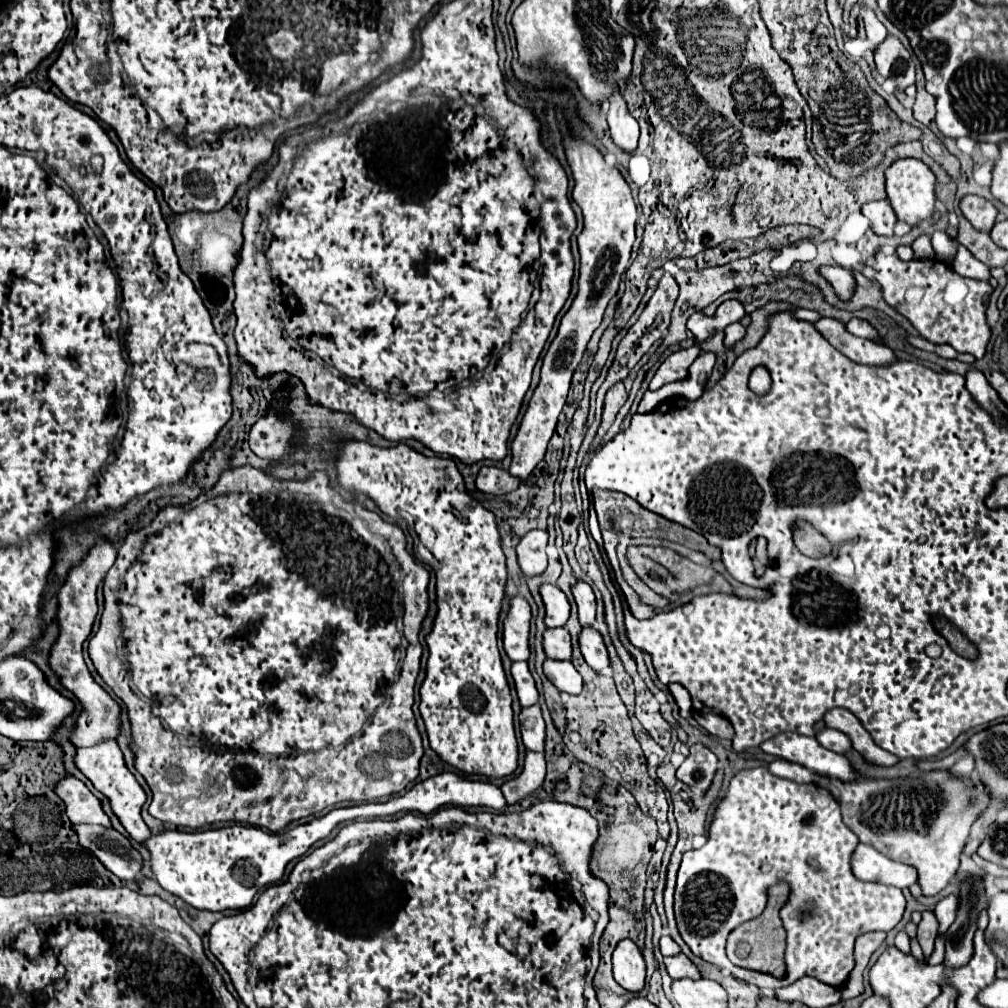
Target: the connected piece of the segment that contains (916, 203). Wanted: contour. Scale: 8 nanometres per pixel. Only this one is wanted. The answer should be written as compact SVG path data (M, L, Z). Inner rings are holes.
M898 159L894 161L886 171L886 193L890 199L890 205L898 219L906 221L910 227L916 227L920 221L934 215L934 203L936 203L936 175L932 169L922 163L920 159Z

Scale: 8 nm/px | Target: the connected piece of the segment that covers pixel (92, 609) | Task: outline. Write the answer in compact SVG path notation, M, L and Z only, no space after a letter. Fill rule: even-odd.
M98 541L98 545L90 549L90 553L82 559L82 563L68 573L64 587L58 593L60 637L52 647L50 667L60 675L64 687L70 689L84 707L84 711L78 717L78 725L72 733L72 743L76 747L94 747L98 743L104 743L104 739L116 741L120 735L120 727L122 727L122 719L120 719L122 707L98 683L94 683L82 657L82 643L90 635L94 617L98 613L96 589L98 589L98 583L108 573L108 569L114 565L114 561L116 561L116 547L112 547L108 541Z

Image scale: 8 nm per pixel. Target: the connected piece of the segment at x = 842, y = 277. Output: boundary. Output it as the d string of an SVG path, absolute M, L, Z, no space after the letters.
M824 267L822 275L834 285L840 299L850 299L854 291L854 275L842 267Z

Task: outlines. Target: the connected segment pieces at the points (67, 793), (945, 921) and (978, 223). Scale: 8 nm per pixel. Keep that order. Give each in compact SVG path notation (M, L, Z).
M76 777L62 779L58 785L58 795L66 803L68 817L74 825L102 825L102 827L112 827L110 817L104 813L102 803L98 801L96 795L90 793L90 789Z
M948 895L948 897L944 897L944 899L936 905L934 913L936 913L936 919L938 919L938 923L940 923L940 933L944 933L944 931L950 927L950 923L956 919L956 915L958 915L958 905L960 905L958 895Z
M966 195L960 201L960 209L976 231L986 231L986 233L992 231L998 211L988 199L984 199L980 195Z

